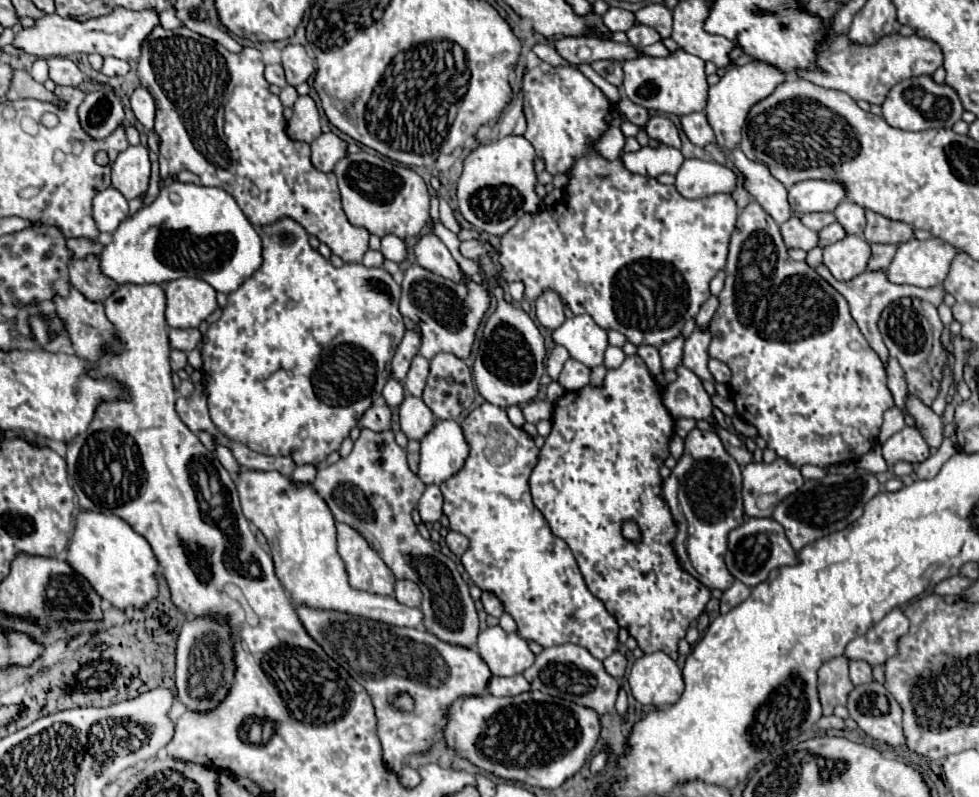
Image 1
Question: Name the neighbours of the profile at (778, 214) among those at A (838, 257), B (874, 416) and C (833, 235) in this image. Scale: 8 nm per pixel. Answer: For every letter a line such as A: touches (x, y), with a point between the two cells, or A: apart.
A: apart
B: touches (766, 212)
C: apart

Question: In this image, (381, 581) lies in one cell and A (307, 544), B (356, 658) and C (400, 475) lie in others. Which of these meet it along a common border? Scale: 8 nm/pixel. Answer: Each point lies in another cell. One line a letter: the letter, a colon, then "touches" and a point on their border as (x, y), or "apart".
A: touches (346, 569)
B: apart
C: touches (370, 546)

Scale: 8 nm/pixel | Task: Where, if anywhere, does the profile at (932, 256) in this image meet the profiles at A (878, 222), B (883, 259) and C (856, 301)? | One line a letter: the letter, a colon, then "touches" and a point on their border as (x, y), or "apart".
A: touches (906, 240)
B: touches (892, 258)
C: touches (909, 283)

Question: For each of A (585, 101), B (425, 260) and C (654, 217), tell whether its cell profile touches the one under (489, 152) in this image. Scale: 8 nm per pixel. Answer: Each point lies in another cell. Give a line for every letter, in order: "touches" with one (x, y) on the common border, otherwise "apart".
A: touches (531, 144)
B: apart
C: touches (518, 219)

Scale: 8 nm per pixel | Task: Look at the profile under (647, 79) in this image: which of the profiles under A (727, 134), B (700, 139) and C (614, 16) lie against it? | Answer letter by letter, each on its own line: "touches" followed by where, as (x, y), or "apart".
A: touches (707, 98)
B: touches (691, 113)
C: apart

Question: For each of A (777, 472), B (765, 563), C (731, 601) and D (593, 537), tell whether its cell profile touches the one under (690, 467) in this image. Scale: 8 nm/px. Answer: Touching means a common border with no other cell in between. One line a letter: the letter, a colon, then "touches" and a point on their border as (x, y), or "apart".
A: touches (741, 493)
B: touches (727, 550)
C: touches (730, 586)
D: touches (702, 584)

